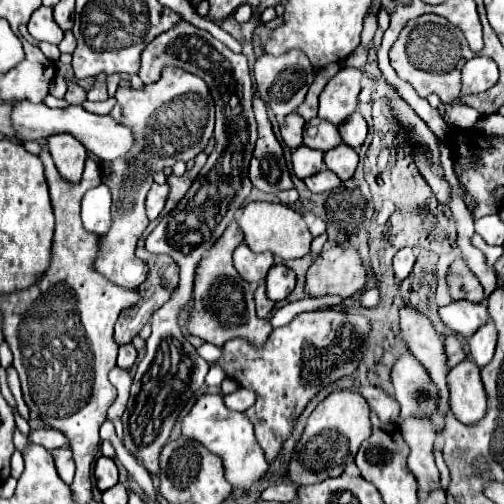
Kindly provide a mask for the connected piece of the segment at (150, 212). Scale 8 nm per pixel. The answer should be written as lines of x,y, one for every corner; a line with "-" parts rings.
153,184
151,186
151,190
147,194
147,216
149,216
149,220
155,220
161,214
161,210
165,206
165,200
167,200
167,194
169,194
167,184
163,184
163,186

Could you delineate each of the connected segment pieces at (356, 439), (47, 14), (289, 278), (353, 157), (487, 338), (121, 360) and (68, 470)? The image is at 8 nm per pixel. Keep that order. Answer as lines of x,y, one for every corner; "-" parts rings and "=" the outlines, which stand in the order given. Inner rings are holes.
337,390
329,394
311,412
307,428
297,444
297,450
289,462
289,476
297,484
315,484
331,476
341,476
345,464
355,458
363,440
371,436
369,404
353,390
=
45,6
33,12
27,30
35,40
45,40
49,44
59,44
63,40
63,30
57,26
57,22
53,22
53,10
=
277,264
277,266
273,266
269,270
265,284
267,284
267,296
269,296
269,300
281,302
295,288
295,272
291,268
287,268
285,264
=
339,144
337,148
325,152
325,166
341,180
349,180
357,168
357,152
351,146
=
487,322
485,326
481,326
481,330
477,330
473,338
469,338
469,352
479,368
491,362
493,352
495,352
495,342
497,342
497,330
493,322
=
125,344
125,346
119,346
119,358
117,358
117,366
119,368
125,368
129,370
137,360
137,350
133,348
133,344
=
65,446
65,448
55,448
51,450
53,454
53,460
55,460
55,468
61,476
61,480
65,484
73,482
73,456
71,456
71,450

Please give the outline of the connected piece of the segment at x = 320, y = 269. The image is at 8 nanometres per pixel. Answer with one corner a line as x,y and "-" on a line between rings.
333,246
323,250
307,270
305,294
307,296
353,296
365,290
367,272
361,264
357,250

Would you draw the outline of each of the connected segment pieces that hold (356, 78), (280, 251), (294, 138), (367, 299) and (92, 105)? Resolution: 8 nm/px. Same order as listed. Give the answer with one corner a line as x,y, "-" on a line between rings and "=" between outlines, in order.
341,68
323,88
319,96
319,118
339,126
357,108
357,96
361,90
361,70
=
251,202
239,210
237,222
245,234
245,244
251,246
253,252
271,252
283,260
295,260
309,252
311,246
311,232
299,212
285,204
269,204
269,202
=
297,112
289,114
289,118
283,118
281,138
291,150
295,150
303,144
303,126
305,126
305,120
=
378,288
366,290
361,295
361,304
366,308
374,308
380,302
380,294
=
109,98
109,100
105,100
105,102
85,102
83,104
83,108
87,110
87,112
93,112
93,114
109,114
111,112
111,108
115,106
115,98

